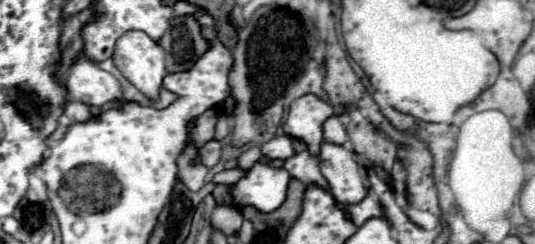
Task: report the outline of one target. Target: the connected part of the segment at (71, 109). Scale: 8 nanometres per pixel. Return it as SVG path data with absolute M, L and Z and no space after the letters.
M71 101L67 107L65 107L65 115L73 121L89 121L91 119L91 111L85 103L79 103L79 101Z

